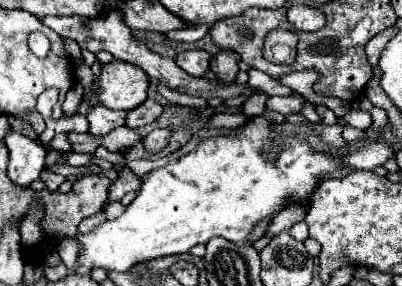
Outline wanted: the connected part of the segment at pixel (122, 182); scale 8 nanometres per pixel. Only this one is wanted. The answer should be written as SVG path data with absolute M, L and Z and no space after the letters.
M125 166L125 168L119 172L117 180L111 184L111 188L109 188L109 196L115 198L115 200L119 200L119 198L123 198L127 192L131 192L131 190L137 192L139 186L141 186L139 176L137 176L129 166Z

